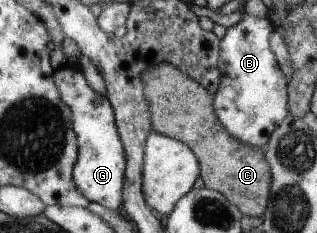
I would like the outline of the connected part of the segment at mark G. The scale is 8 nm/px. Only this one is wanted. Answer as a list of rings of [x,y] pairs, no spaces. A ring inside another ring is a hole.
[[[66,63],[56,71],[56,83],[64,91],[64,103],[76,115],[76,135],[80,135],[80,163],[74,167],[75,183],[91,202],[108,209],[122,209],[126,153],[120,139],[114,110],[107,96],[88,85],[80,69]]]

